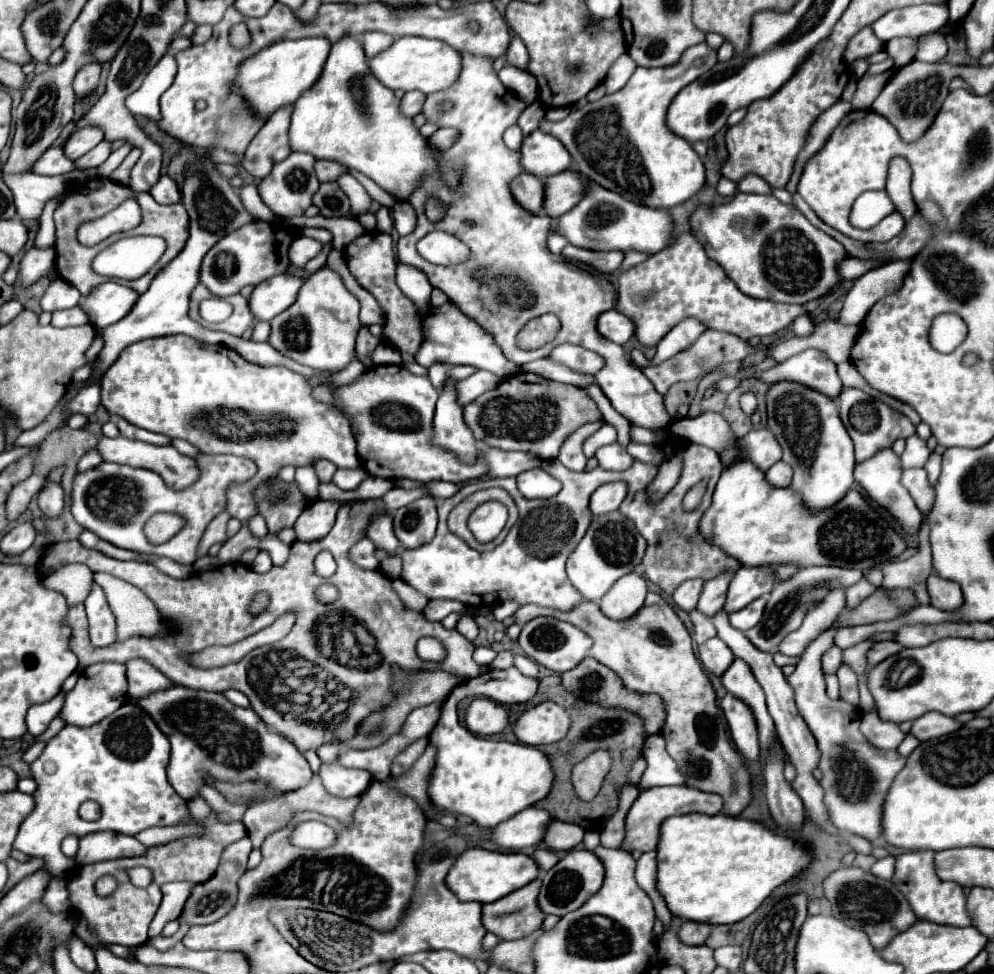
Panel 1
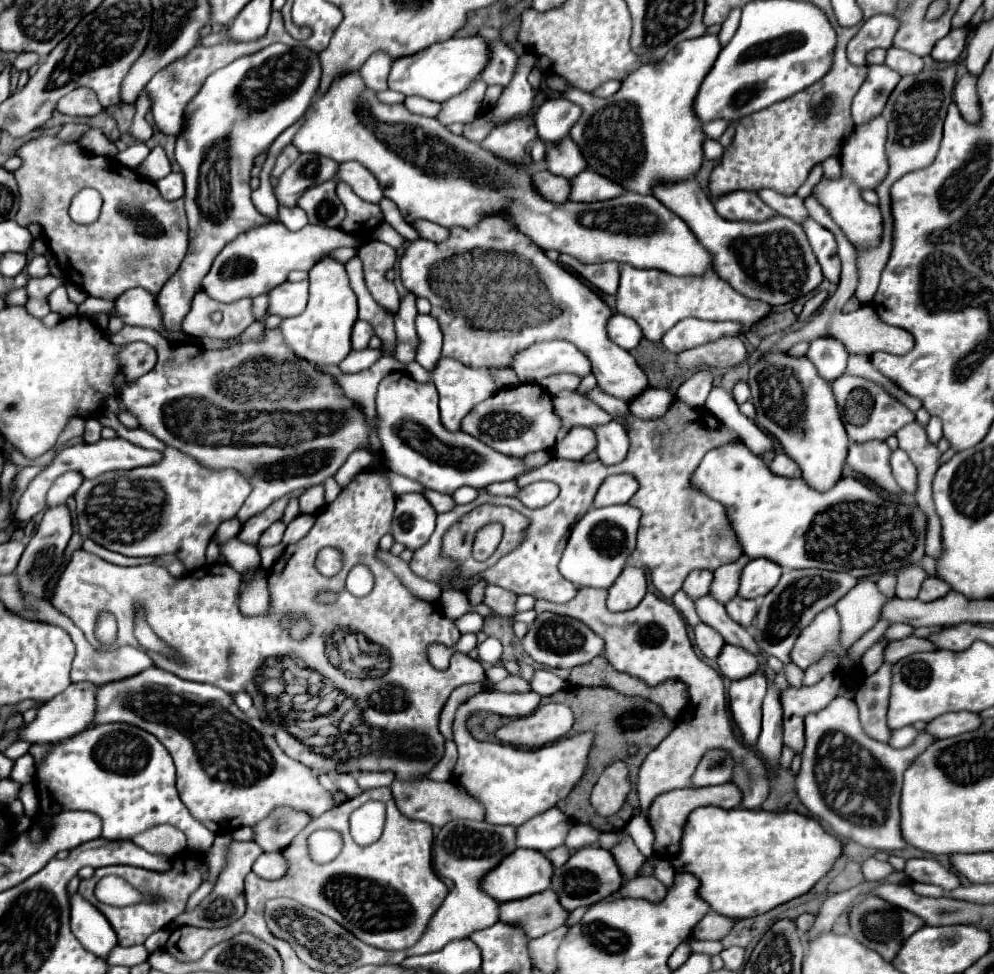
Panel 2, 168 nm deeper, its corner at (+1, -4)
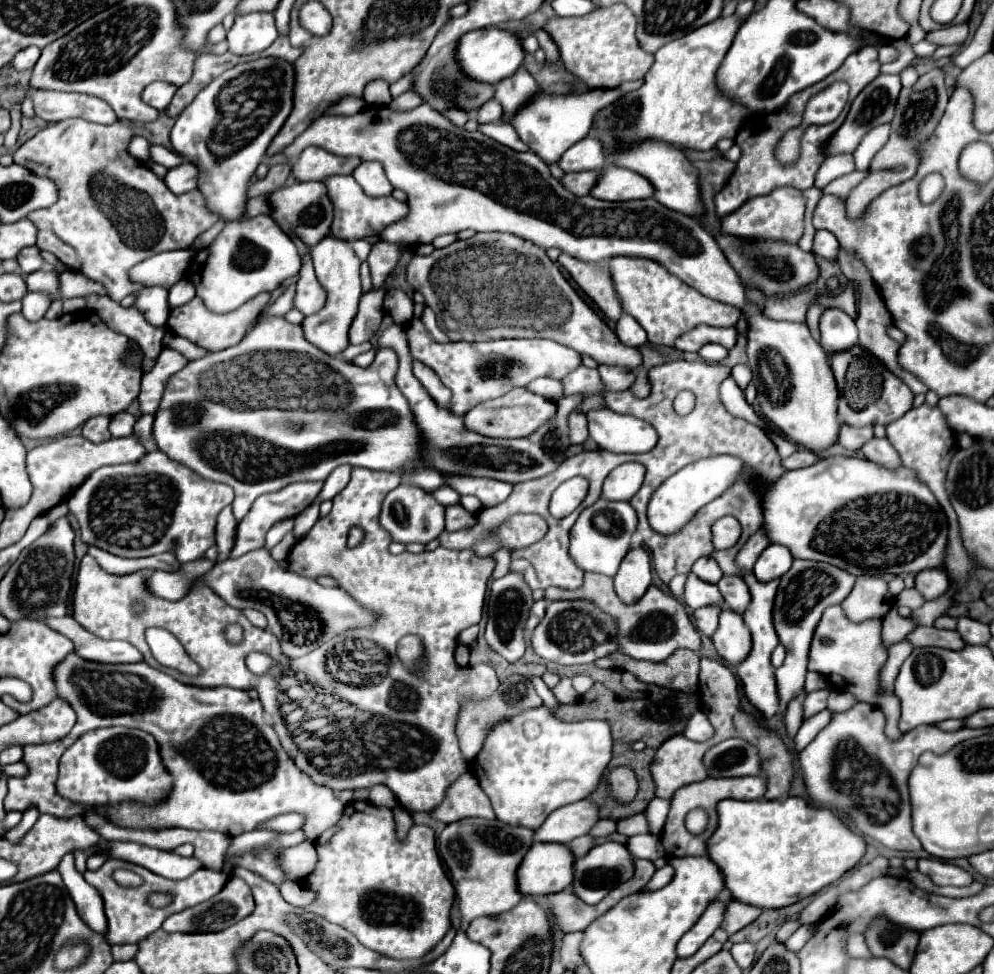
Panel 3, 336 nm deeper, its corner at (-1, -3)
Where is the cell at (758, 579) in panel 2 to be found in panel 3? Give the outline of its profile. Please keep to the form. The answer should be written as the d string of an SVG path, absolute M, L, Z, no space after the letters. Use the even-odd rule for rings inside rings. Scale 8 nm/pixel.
M769 545L757 559L753 573L757 577L757 581L767 583L773 579L779 579L781 575L785 575L789 571L793 563L793 557L789 553L787 547L783 545Z

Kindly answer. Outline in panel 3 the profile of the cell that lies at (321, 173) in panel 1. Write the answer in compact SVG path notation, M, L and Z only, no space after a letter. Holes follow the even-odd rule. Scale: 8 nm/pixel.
M363 161L353 171L353 177L361 185L361 189L371 197L383 197L383 195L389 195L393 191L391 183L385 177L381 163L377 163L377 161Z

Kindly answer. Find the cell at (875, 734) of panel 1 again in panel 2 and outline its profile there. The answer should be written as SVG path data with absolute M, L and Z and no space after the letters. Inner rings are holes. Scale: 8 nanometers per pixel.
M883 664L875 674L867 676L855 692L855 702L859 706L863 728L871 738L879 742L887 742L891 736L891 730L887 728L891 668L893 664Z

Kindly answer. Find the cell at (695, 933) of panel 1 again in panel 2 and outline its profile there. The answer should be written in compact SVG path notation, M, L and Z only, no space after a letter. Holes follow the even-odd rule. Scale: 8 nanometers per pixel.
M709 912L695 928L693 928L693 938L697 940L723 940L729 930L733 928L735 920L721 916L717 912Z

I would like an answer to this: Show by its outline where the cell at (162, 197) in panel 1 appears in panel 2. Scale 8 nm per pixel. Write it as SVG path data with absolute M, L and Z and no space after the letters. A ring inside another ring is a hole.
M171 172L169 176L157 180L155 186L159 188L159 192L165 200L175 200L175 198L181 198L185 194L185 182L183 182L181 172Z

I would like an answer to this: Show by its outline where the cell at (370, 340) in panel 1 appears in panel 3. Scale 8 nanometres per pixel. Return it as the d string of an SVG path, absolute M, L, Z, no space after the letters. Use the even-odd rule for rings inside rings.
M375 289L361 297L359 313L355 315L349 329L349 343L359 345L363 341L369 341L377 333L383 319L383 309L381 309L383 299L385 299L385 289Z

